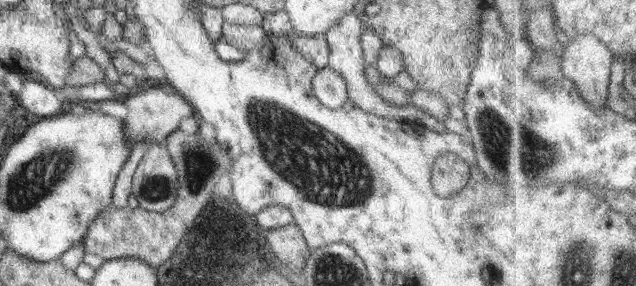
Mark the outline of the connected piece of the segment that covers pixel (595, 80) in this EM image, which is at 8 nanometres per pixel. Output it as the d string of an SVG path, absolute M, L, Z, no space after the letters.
M590 33L580 35L571 39L563 56L563 72L565 77L576 81L580 93L584 99L592 104L594 109L608 107L608 98L610 98L610 82L612 82L612 67L615 62L616 54L614 51L600 39L600 37Z

